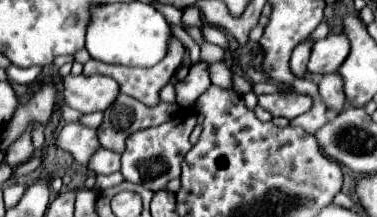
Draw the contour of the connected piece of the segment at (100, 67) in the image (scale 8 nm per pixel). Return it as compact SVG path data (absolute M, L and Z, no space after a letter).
M171 40L171 52L153 68L147 68L147 70L121 68L121 66L111 66L111 64L91 58L85 64L83 74L85 76L93 76L93 74L109 76L109 78L117 80L123 94L143 100L143 104L159 104L159 90L171 80L173 72L181 64L183 52L185 52L185 48L181 46L181 42Z

